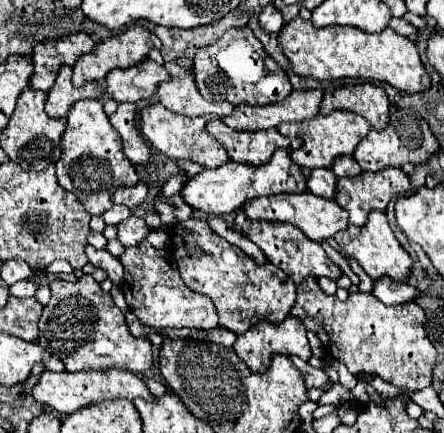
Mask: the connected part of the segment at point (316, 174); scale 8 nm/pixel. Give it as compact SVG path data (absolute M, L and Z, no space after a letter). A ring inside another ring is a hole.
M316 169L316 171L310 173L308 189L314 195L318 195L318 197L334 199L334 195L336 195L336 183L338 183L338 177L330 169Z

